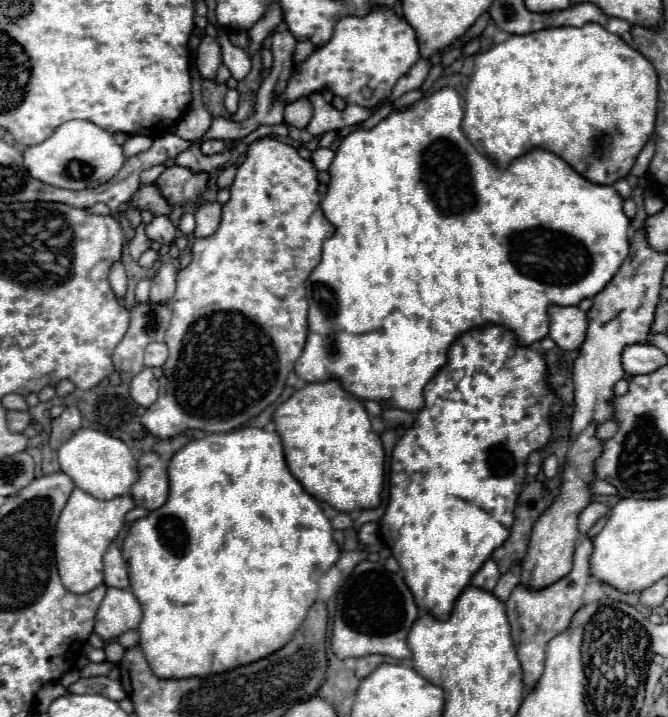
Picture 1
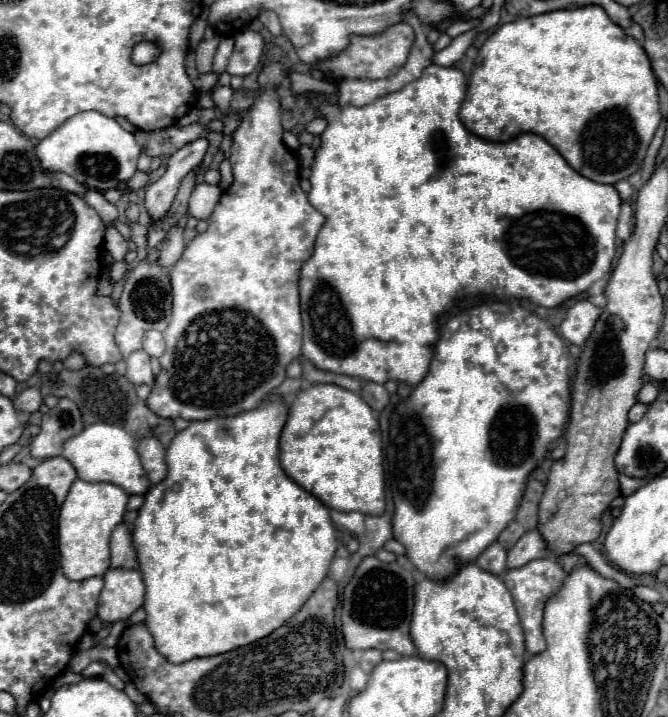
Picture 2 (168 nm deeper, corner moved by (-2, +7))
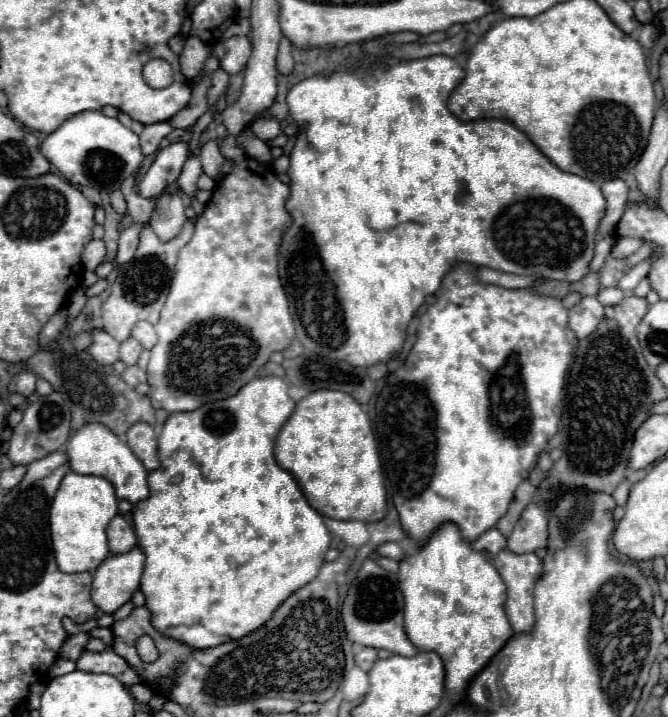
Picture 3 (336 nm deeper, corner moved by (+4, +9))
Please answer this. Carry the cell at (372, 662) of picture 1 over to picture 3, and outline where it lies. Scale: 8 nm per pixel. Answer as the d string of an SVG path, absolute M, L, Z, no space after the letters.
M363 648L355 654L355 664L361 668L361 670L369 670L373 666L373 662L377 660L377 650L375 648Z

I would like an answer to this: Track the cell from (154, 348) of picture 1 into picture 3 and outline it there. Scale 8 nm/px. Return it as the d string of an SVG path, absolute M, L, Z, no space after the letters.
M137 322L135 330L133 330L133 338L147 350L151 350L155 344L157 344L157 334L155 334L155 328L153 324L149 322Z

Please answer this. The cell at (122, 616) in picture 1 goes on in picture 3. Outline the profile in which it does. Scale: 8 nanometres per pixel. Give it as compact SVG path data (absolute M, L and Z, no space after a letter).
M133 548L127 554L109 556L95 570L93 576L93 586L91 586L93 604L105 614L113 614L117 608L129 602L133 592L139 588L143 562L145 556L139 548Z

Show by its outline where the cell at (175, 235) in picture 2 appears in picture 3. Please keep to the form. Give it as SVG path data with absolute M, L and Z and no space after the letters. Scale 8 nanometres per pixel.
M165 192L155 200L155 212L149 226L159 236L161 242L173 240L185 224L185 208L179 198L179 192Z

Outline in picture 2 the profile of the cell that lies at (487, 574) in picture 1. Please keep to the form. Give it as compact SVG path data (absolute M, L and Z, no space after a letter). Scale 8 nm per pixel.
M493 542L475 562L479 564L479 568L493 572L493 574L503 574L505 572L505 558L507 552L499 542Z

